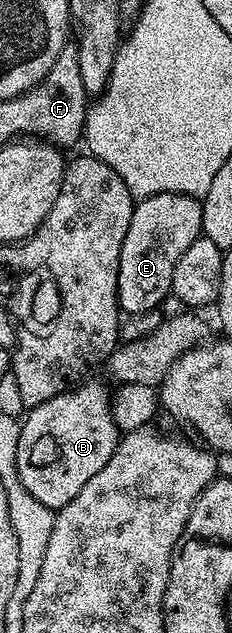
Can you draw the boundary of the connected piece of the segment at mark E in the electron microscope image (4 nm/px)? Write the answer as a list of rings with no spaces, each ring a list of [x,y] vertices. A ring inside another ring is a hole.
[[[159,193],[146,199],[136,200],[131,213],[131,225],[127,225],[127,237],[123,237],[123,253],[119,253],[119,285],[117,306],[126,316],[145,315],[153,311],[165,298],[170,298],[173,289],[175,265],[191,241],[202,238],[201,199],[179,193]]]

